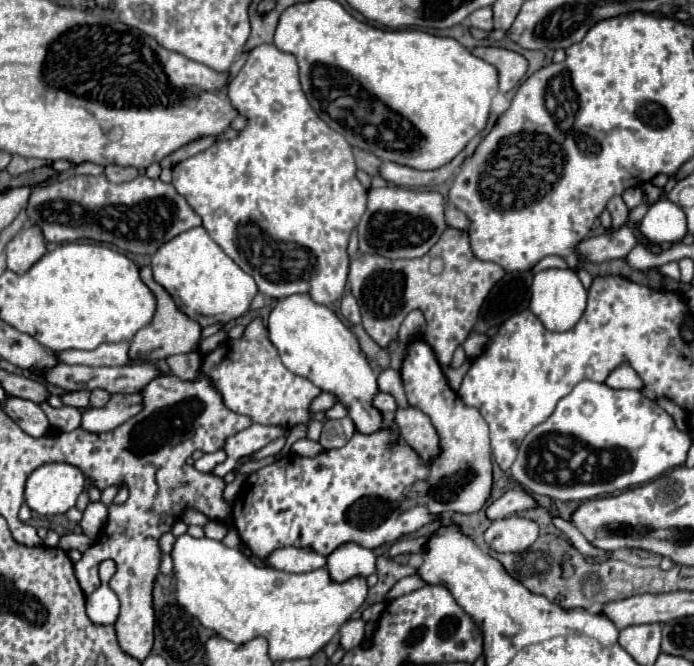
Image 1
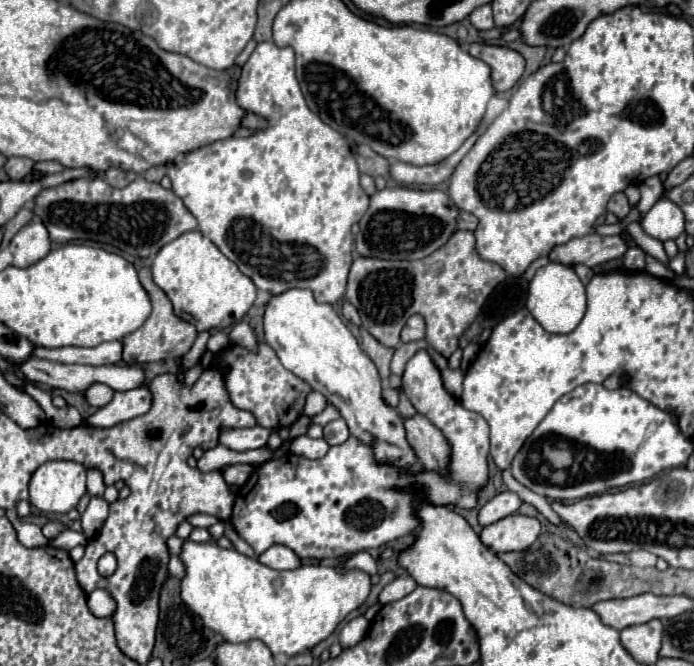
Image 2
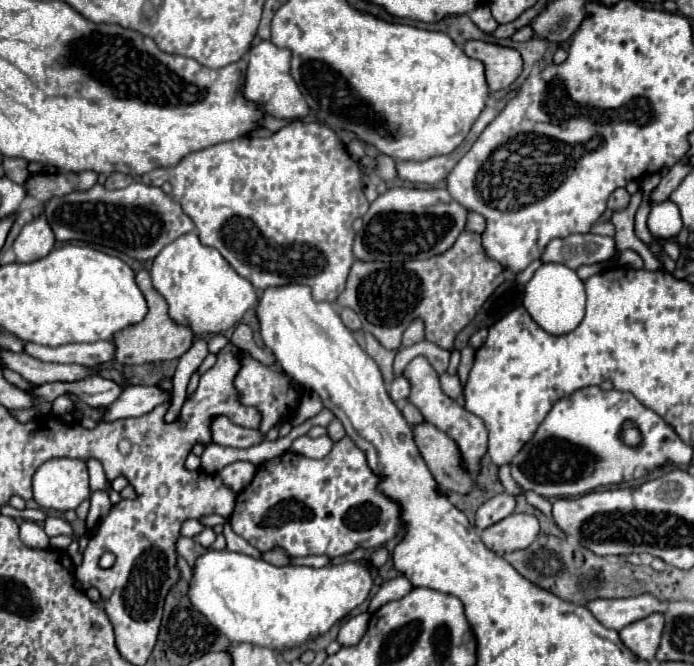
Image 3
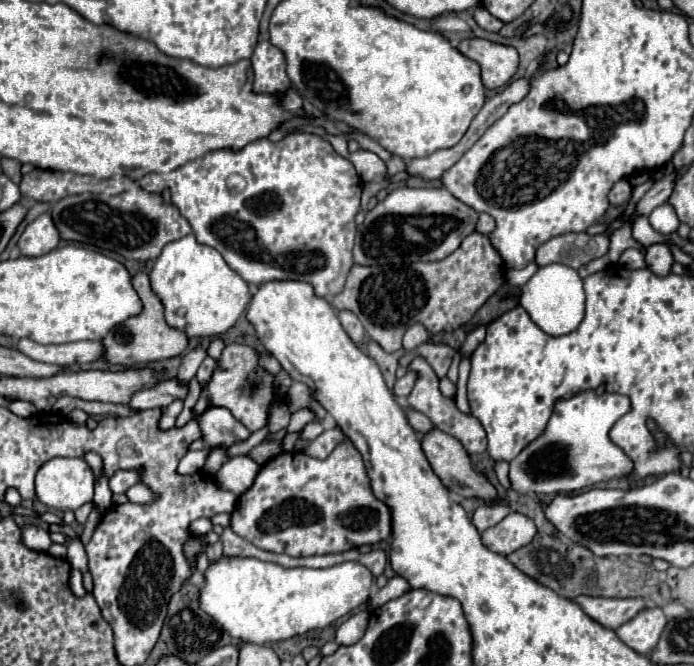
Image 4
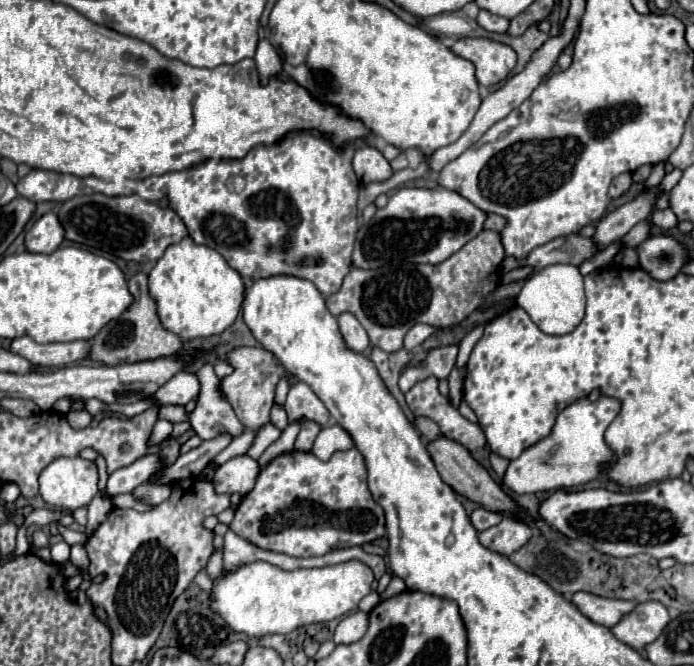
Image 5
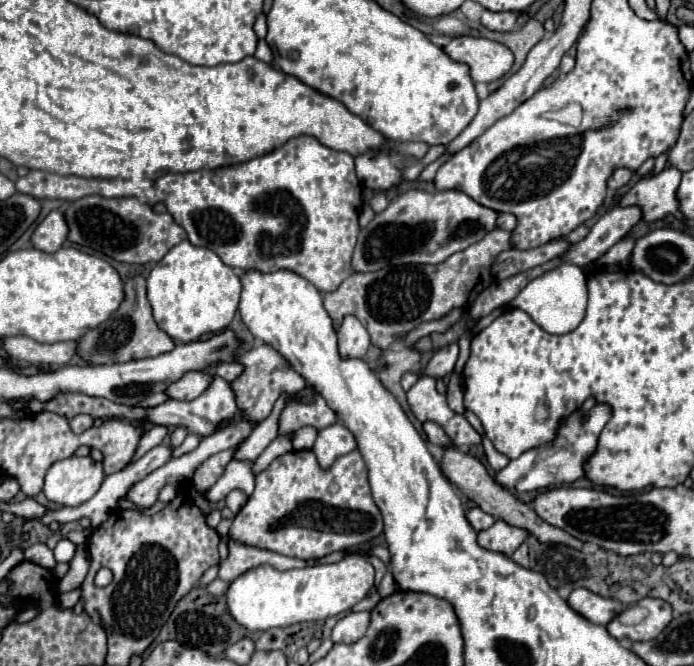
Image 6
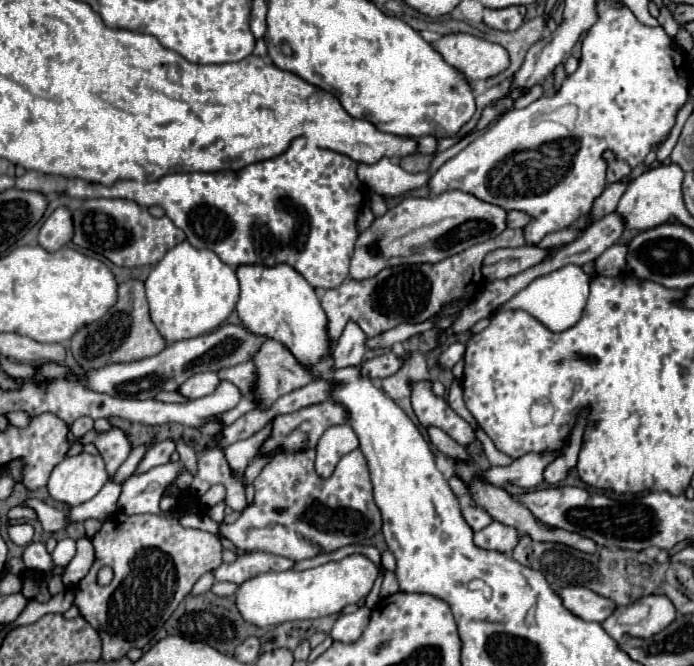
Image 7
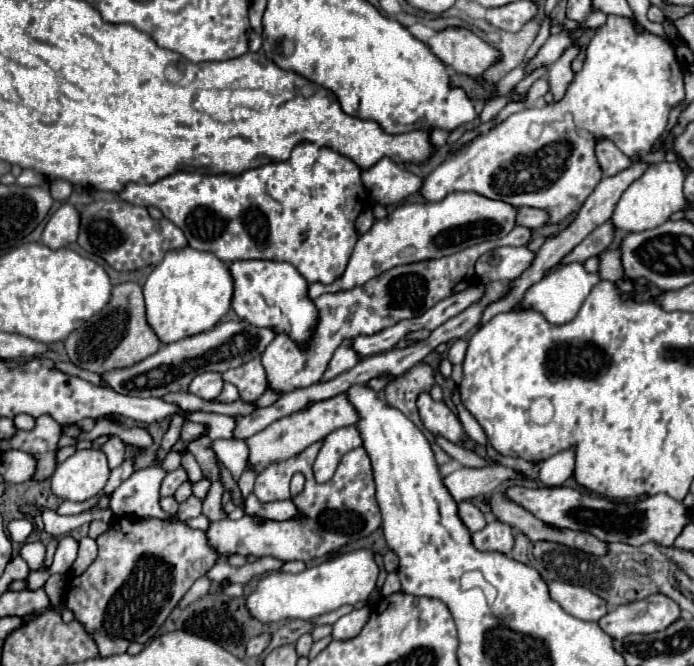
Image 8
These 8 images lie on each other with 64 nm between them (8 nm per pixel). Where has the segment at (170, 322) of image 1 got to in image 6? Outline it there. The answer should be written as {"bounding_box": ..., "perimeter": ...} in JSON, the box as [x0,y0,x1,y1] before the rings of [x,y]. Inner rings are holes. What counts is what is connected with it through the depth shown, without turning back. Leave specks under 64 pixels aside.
{"bounding_box":[76,276,174,366],"perimeter":[[[134,276],[124,284],[124,300],[120,308],[100,326],[88,330],[78,342],[76,352],[82,362],[98,366],[98,364],[114,364],[114,362],[128,362],[138,358],[150,358],[158,356],[162,352],[168,352],[174,348],[174,342],[166,332],[162,332],[154,318],[150,302],[146,300],[146,280],[142,276]]]}

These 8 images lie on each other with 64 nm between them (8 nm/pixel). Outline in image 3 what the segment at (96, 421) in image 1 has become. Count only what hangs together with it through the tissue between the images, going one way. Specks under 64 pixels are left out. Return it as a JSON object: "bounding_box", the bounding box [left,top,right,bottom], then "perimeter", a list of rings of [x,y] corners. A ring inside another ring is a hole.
{"bounding_box":[104,386,172,420],"perimeter":[[[128,386],[122,396],[106,408],[104,420],[118,420],[130,416],[142,416],[154,410],[158,404],[172,400],[172,392],[158,386]]]}

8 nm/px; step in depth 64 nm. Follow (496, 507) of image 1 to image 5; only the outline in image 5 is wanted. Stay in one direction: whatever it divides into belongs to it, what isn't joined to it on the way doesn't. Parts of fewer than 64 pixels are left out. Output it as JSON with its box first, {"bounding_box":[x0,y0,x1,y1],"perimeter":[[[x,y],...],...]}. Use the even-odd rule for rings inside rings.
{"bounding_box":[470,508,504,532],"perimeter":[[[476,508],[476,510],[470,514],[470,522],[472,522],[472,526],[474,526],[478,532],[482,532],[482,530],[494,526],[494,524],[498,524],[502,518],[504,518],[504,516],[502,516],[500,512],[488,512],[488,510],[484,510],[484,508]]]}

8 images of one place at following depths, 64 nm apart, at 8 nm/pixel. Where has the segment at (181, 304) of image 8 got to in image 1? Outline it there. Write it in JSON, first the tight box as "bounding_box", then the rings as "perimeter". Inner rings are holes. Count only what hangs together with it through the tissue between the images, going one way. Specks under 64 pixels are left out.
{"bounding_box":[152,226,258,328],"perimeter":[[[200,226],[182,232],[160,246],[152,256],[152,272],[154,280],[174,298],[176,306],[202,328],[240,318],[258,294],[254,278],[230,260]]]}

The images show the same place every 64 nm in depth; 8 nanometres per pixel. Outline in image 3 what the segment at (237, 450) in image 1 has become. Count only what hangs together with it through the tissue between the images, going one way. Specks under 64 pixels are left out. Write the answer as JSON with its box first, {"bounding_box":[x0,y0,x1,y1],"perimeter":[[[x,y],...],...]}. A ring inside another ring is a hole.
{"bounding_box":[210,416,264,448],"perimeter":[[[214,416],[210,422],[210,432],[214,444],[232,448],[250,448],[264,440],[264,436],[258,430],[238,426],[228,416]]]}

